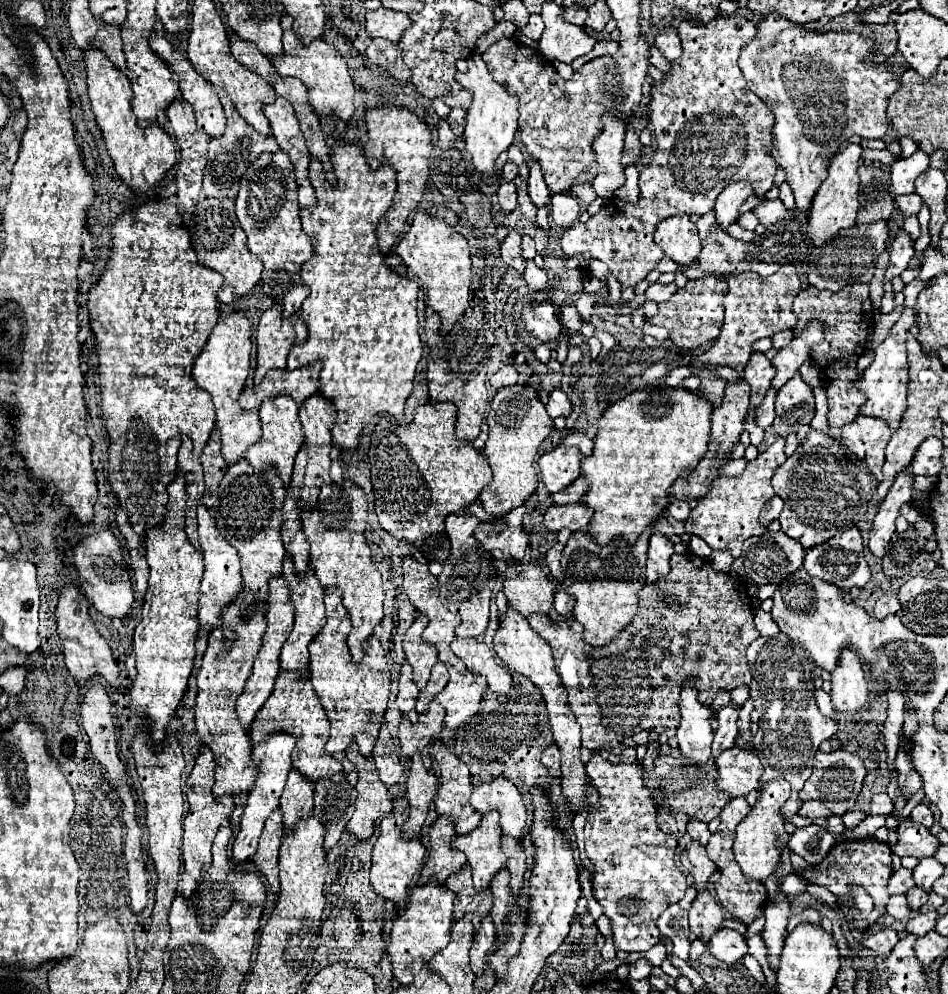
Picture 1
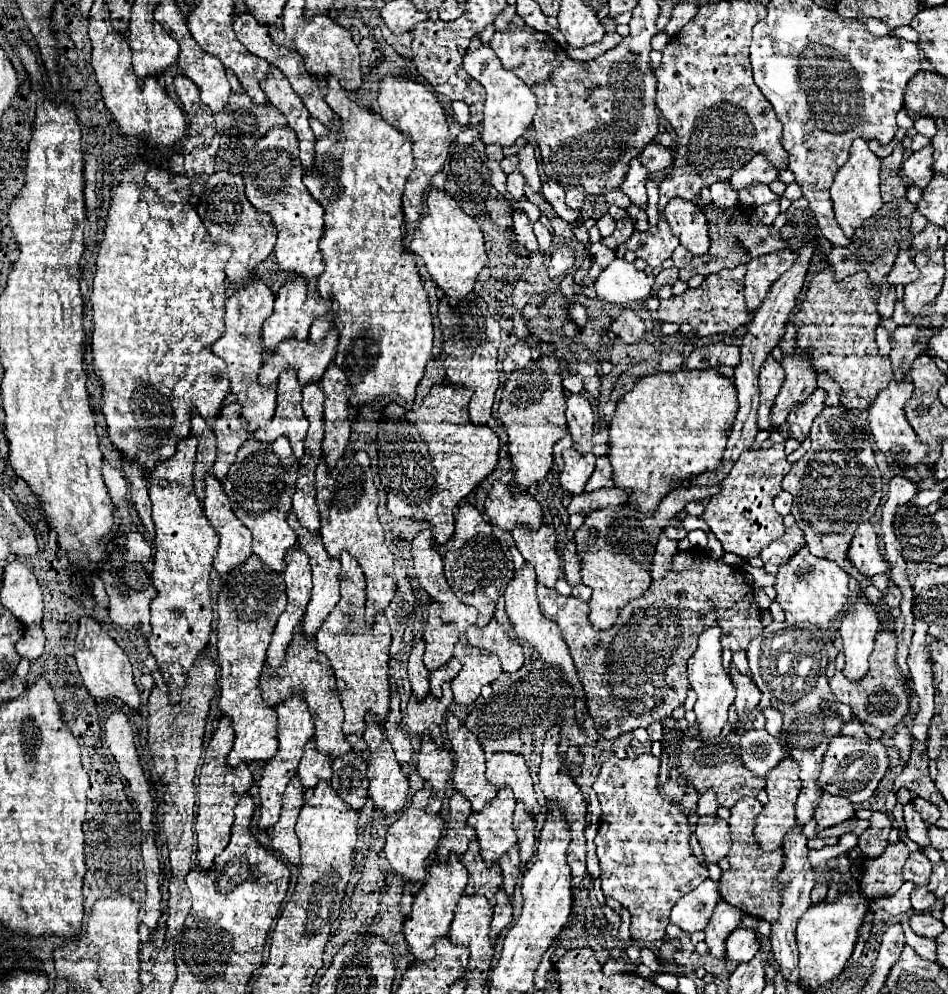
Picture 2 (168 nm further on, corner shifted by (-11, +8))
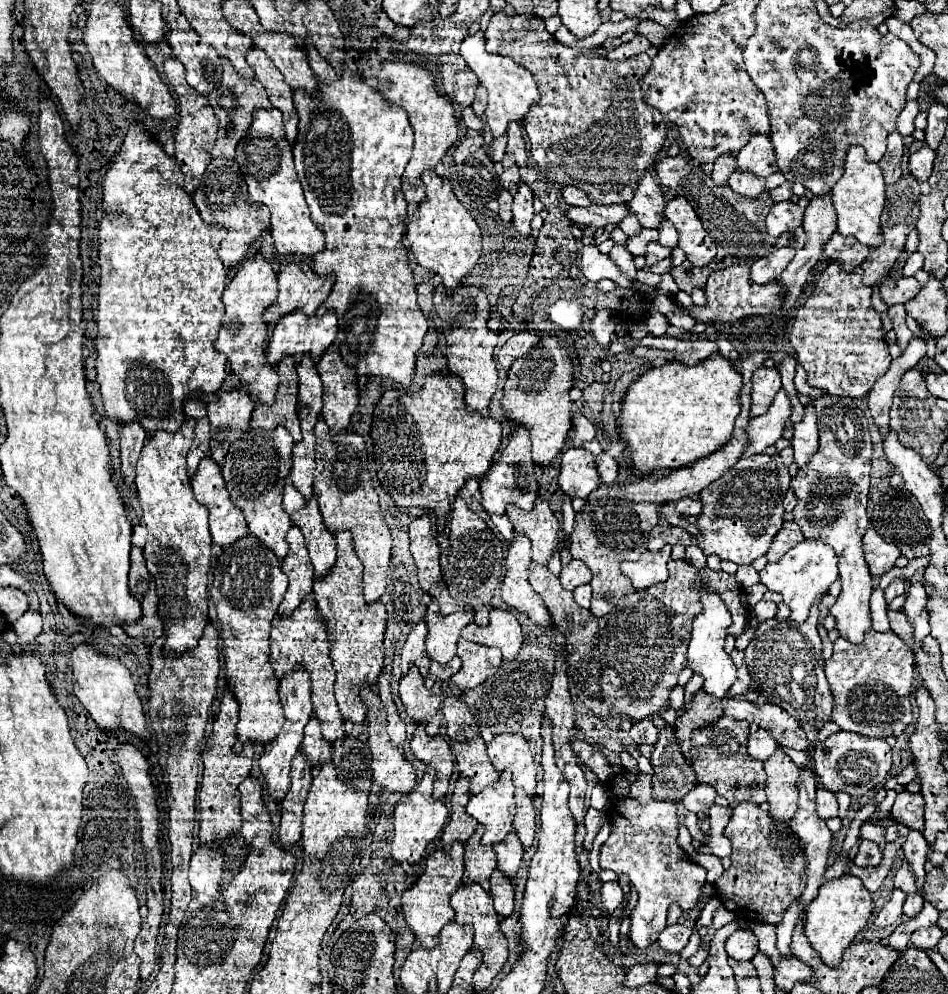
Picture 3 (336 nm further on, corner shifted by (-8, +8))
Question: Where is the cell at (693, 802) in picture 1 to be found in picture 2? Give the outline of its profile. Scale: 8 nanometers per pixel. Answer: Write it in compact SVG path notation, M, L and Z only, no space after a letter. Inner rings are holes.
M736 728L728 736L716 736L710 740L700 738L684 738L680 746L680 768L684 770L684 782L692 786L698 794L712 790L716 794L716 802L724 808L732 808L742 796L756 796L764 786L764 778L748 772L740 758L740 736L744 728Z

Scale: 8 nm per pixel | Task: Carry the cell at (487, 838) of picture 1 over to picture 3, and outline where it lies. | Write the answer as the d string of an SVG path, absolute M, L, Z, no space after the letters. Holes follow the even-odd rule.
M509 770L501 772L499 780L493 786L483 788L479 794L473 794L467 812L485 826L483 844L493 846L513 830L515 800L513 800L513 782Z

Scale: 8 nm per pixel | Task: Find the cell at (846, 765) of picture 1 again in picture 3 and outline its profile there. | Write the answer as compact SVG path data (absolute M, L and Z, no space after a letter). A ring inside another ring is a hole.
M837 732L813 748L815 774L823 788L831 792L847 792L853 798L865 796L877 784L883 784L891 770L891 746L883 738L865 738L853 732Z

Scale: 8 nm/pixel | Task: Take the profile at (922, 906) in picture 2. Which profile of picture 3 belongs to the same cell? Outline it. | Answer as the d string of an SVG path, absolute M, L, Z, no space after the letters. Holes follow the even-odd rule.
M909 894L907 900L905 900L905 906L903 906L903 912L909 918L913 918L913 916L917 916L921 912L921 908L923 908L923 898L919 894Z

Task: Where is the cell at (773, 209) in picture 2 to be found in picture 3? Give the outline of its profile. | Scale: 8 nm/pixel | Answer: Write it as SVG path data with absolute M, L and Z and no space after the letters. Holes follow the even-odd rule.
M791 200L775 204L767 214L767 232L771 236L781 236L783 232L803 226L803 212L805 210Z

